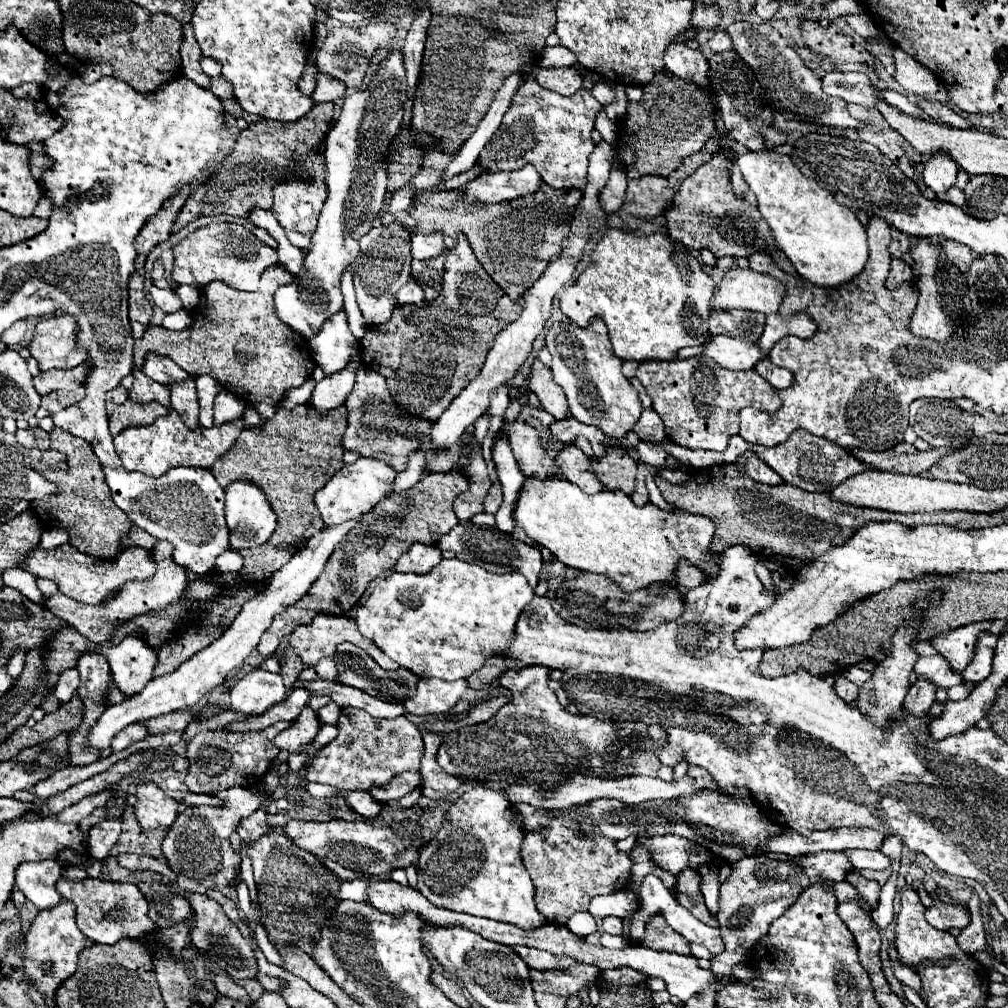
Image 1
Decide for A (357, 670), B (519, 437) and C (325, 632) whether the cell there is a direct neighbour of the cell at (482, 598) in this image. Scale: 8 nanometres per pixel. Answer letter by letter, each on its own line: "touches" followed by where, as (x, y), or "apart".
A: touches (411, 671)
B: apart
C: touches (375, 644)

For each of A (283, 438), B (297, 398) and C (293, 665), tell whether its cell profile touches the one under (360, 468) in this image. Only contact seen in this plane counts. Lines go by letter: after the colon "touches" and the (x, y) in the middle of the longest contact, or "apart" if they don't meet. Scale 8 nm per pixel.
A: touches (319, 489)
B: apart
C: apart

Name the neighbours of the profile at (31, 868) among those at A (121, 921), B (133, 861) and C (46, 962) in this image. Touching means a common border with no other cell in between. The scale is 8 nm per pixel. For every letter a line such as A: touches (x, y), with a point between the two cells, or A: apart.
A: touches (57, 888)
B: apart
C: touches (53, 906)

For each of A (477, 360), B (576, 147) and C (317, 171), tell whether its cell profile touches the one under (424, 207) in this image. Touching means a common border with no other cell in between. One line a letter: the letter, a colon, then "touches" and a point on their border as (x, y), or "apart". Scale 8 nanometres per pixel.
A: touches (483, 267)
B: touches (561, 188)
C: apart

